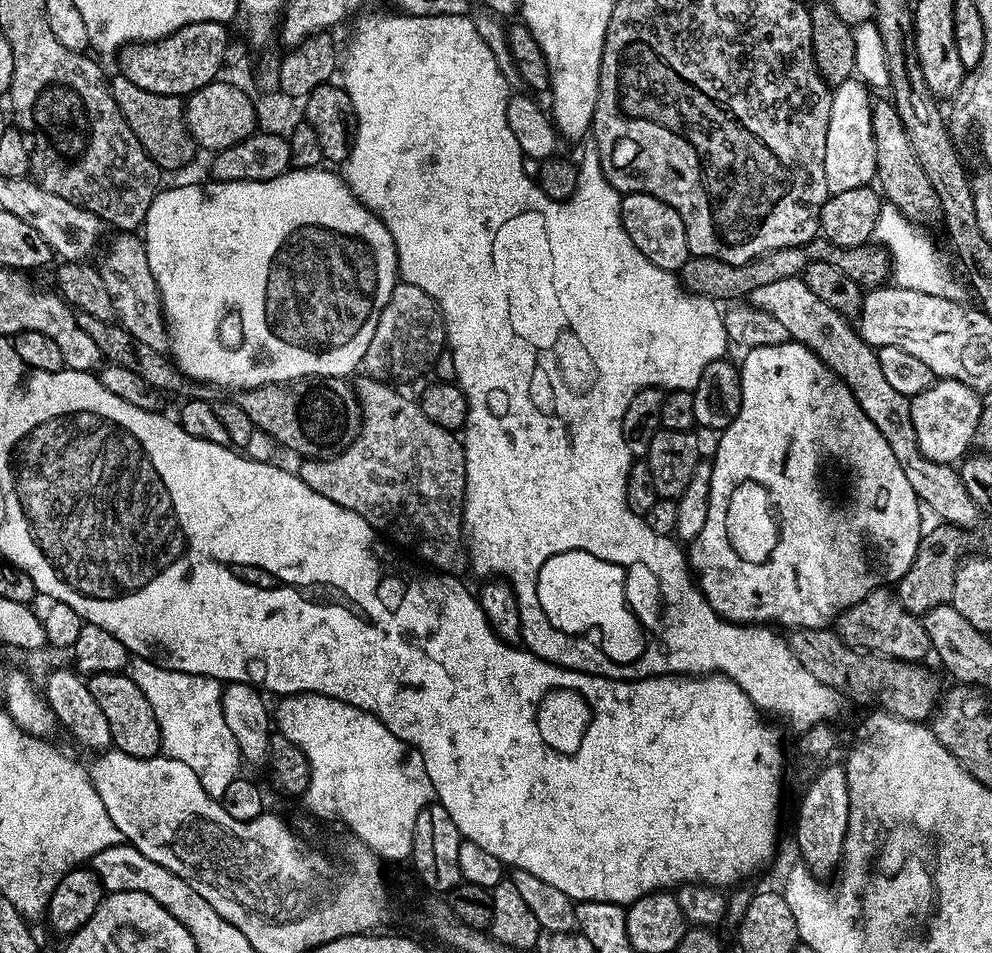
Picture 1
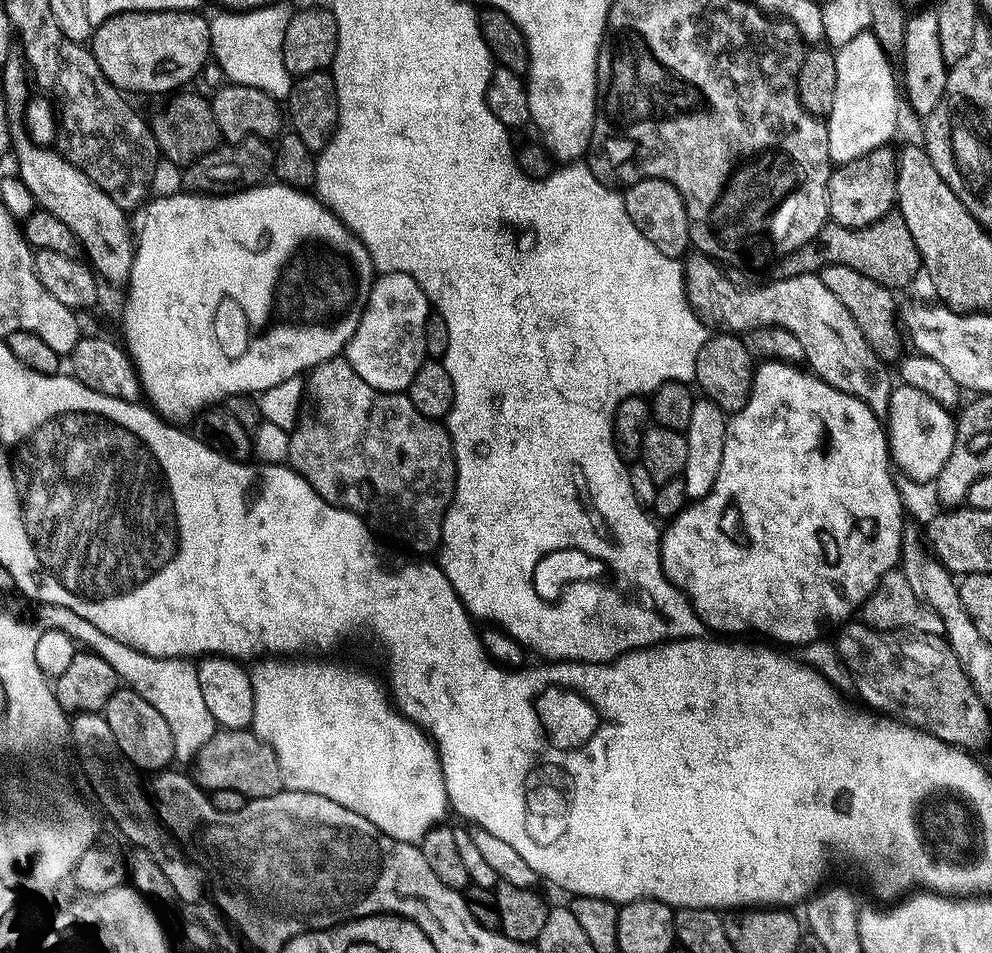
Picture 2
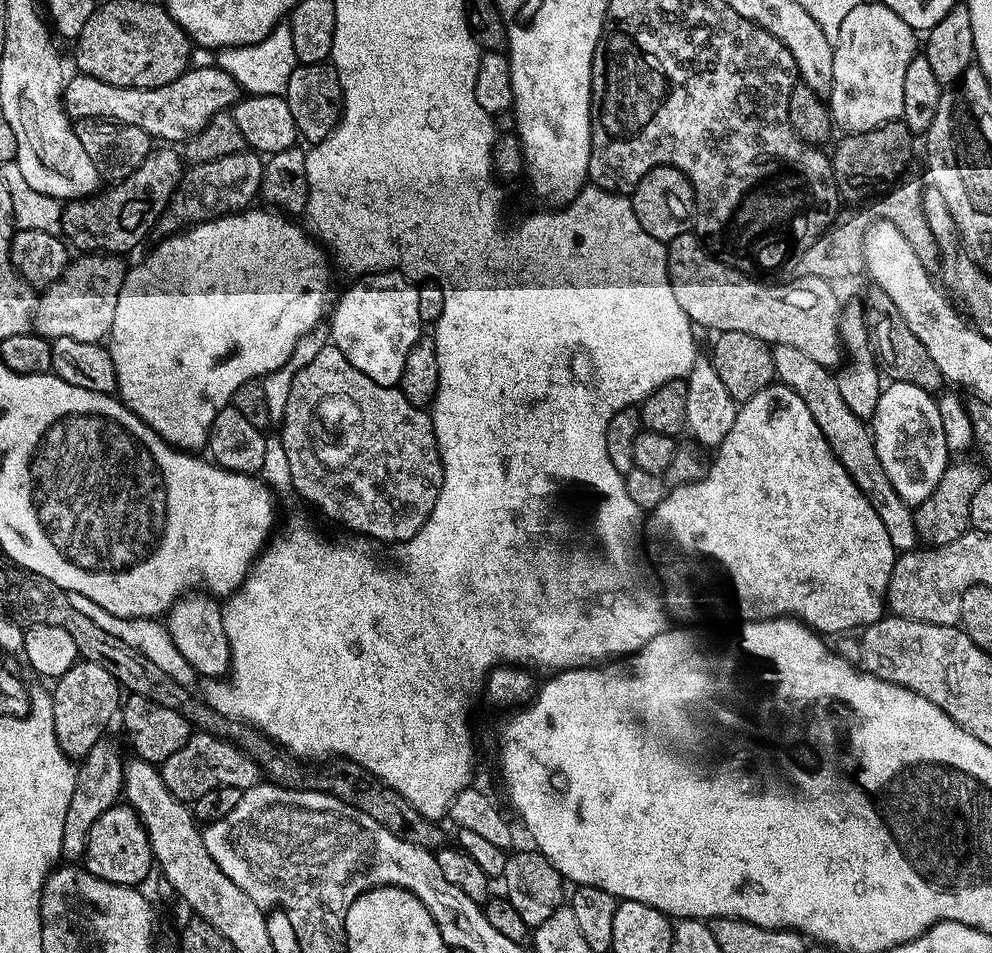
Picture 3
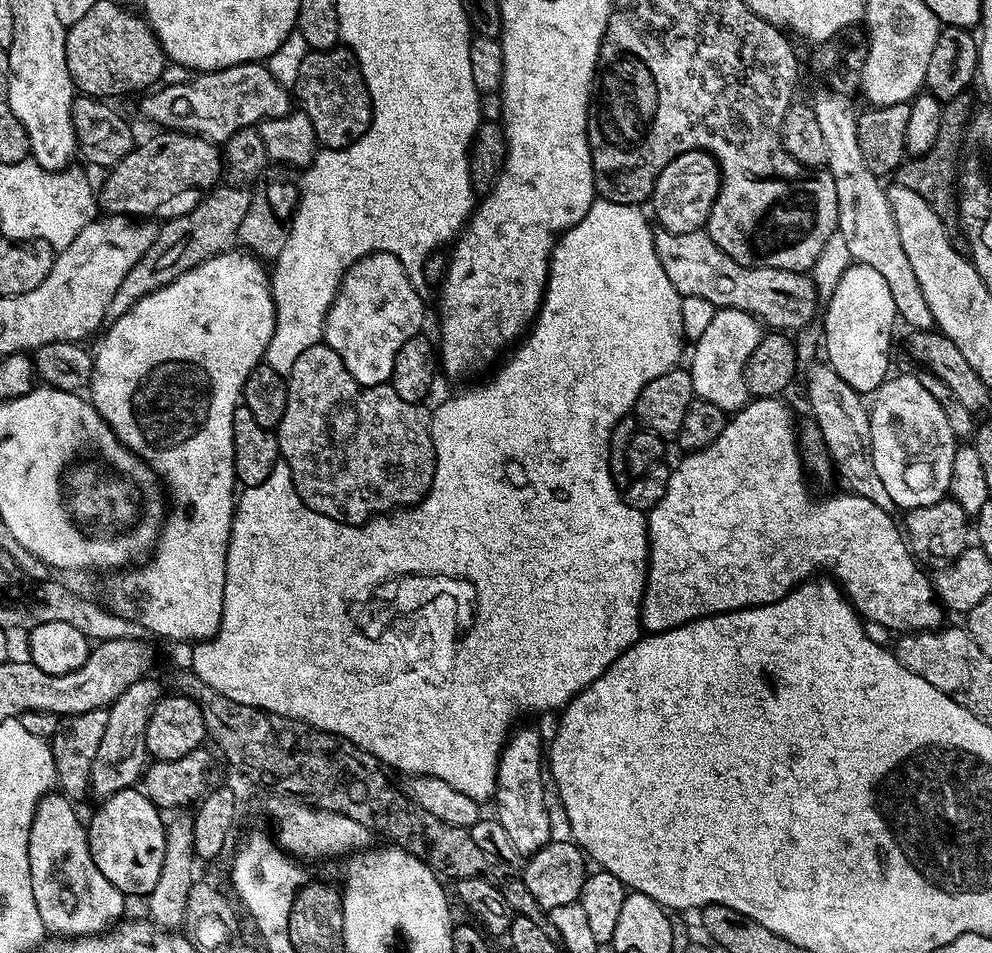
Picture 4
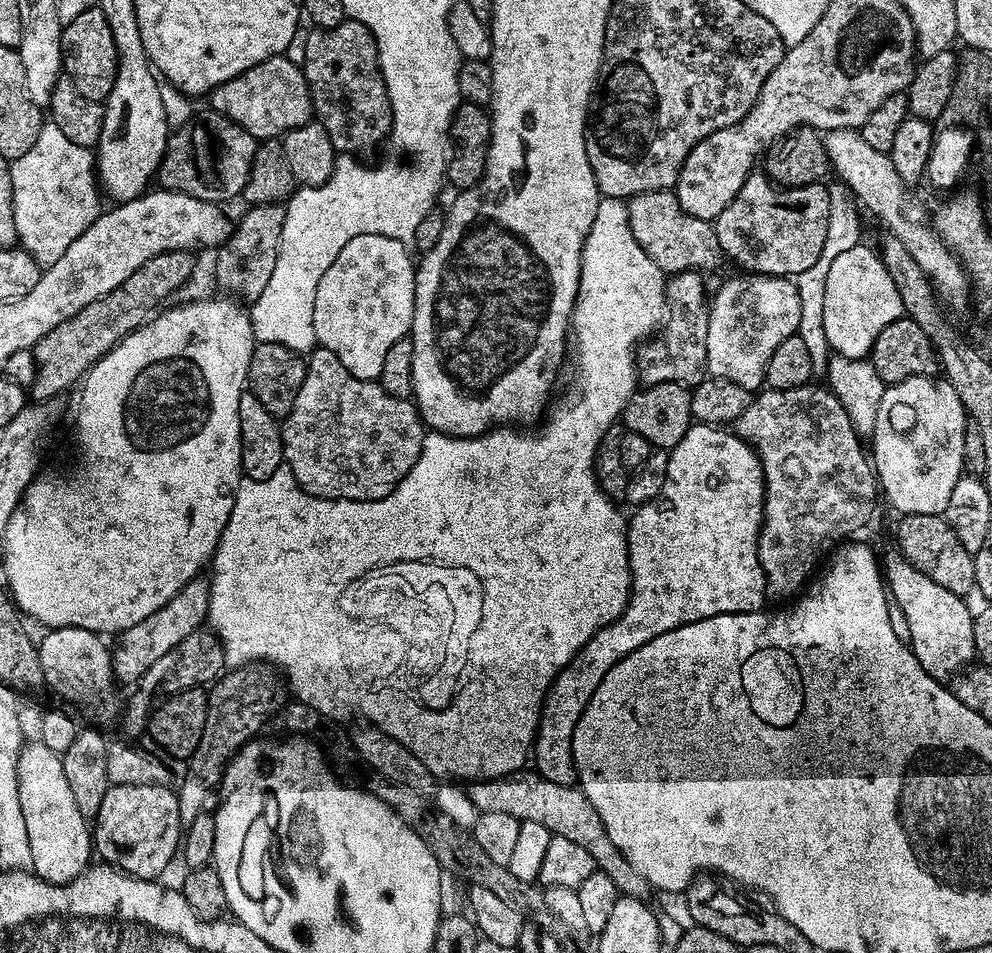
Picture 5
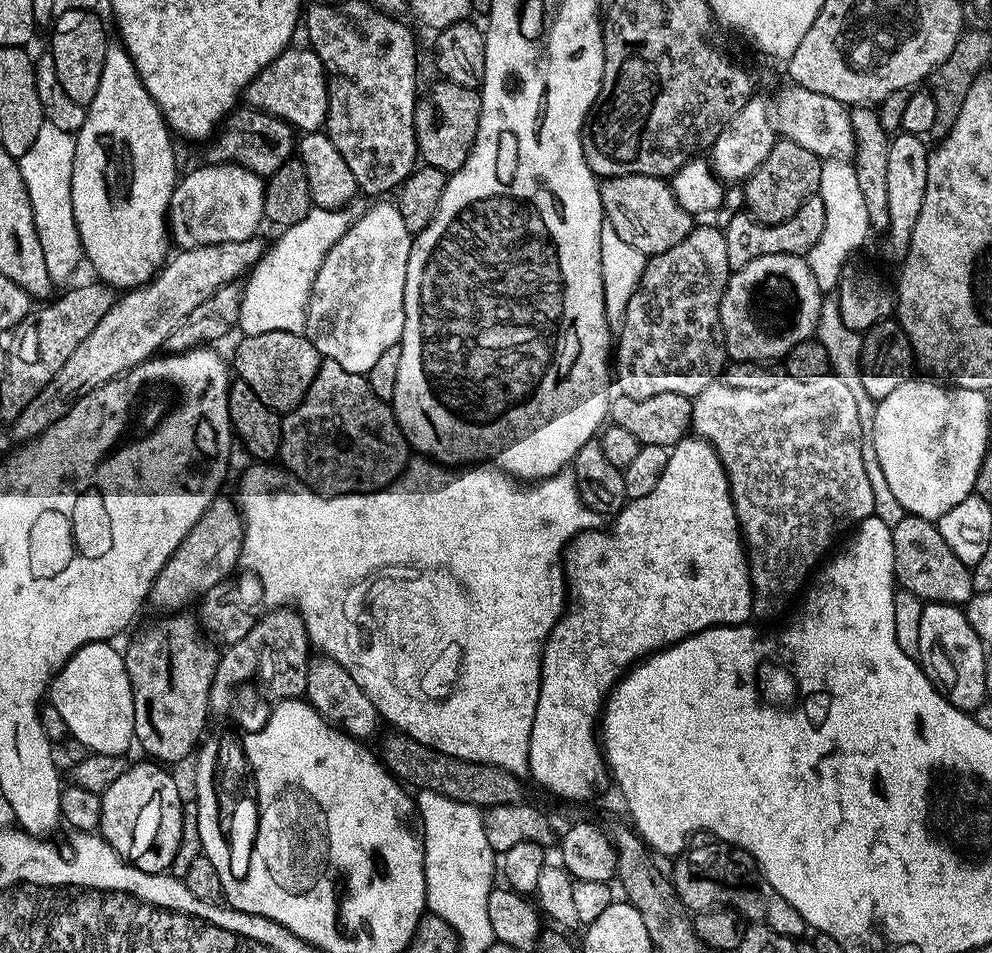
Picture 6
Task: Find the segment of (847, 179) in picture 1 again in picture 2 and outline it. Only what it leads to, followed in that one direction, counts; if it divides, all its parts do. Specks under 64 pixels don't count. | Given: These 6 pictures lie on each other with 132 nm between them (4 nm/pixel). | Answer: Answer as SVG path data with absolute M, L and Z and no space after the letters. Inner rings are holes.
M871 31L858 34L858 38L852 38L850 42L846 42L846 46L835 49L836 65L838 66L838 74L836 75L836 85L834 86L834 110L826 118L828 126L828 149L830 150L830 158L833 165L839 166L854 162L856 159L862 158L864 155L870 154L874 150L891 145L893 142L892 135L896 132L896 127L900 124L900 102L902 106L902 88L898 83L898 72L892 69L893 61L886 55L883 46L878 38L872 35Z

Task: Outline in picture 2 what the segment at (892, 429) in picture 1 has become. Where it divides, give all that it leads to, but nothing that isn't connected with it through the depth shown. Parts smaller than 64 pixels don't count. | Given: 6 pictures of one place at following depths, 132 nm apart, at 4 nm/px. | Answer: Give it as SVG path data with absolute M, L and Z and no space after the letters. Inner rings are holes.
M689 255L683 266L688 301L705 325L728 334L743 334L762 326L790 330L790 334L802 342L807 367L815 375L830 386L866 402L876 416L887 417L894 387L893 373L891 376L889 365L870 350L870 342L866 342L862 330L858 330L858 322L850 318L850 310L842 306L832 291L826 290L819 275L773 279L772 284L764 284L761 288L743 288L735 284L710 256Z

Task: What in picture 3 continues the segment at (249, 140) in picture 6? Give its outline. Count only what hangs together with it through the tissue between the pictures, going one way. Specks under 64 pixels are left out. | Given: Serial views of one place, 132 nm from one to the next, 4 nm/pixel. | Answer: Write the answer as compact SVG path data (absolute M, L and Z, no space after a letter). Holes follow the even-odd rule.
M157 147L134 174L105 187L99 194L67 201L60 211L63 239L80 254L125 254L138 247L164 215L182 175L181 153L168 148L171 147Z

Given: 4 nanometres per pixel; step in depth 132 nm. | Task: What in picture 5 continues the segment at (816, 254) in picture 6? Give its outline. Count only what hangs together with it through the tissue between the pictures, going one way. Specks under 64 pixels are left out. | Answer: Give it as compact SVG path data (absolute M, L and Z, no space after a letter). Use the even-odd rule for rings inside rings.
M833 187L831 193L830 227L826 229L826 246L822 246L822 254L818 258L818 262L814 262L814 266L810 266L810 270L806 270L802 275L795 277L794 280L798 296L802 302L802 318L798 318L800 326L798 334L802 338L802 342L806 342L806 350L810 354L810 362L812 363L812 374L816 378L825 375L830 357L826 325L824 319L822 319L826 303L826 274L830 271L834 258L838 258L838 254L850 250L850 246L859 244L862 240L862 236L860 236L860 216L856 213L857 205L853 203L849 193L843 187Z

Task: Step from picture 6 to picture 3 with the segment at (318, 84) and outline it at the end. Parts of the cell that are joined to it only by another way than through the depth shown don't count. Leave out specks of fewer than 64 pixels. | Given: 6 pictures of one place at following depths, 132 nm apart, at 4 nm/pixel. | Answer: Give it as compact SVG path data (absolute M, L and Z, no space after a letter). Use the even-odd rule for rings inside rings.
M217 66L189 67L187 72L174 78L174 82L157 88L110 86L93 76L75 75L69 75L64 82L64 113L72 121L133 124L138 130L146 130L156 142L187 141L203 130L216 114L231 109L242 96L242 89L234 78Z

